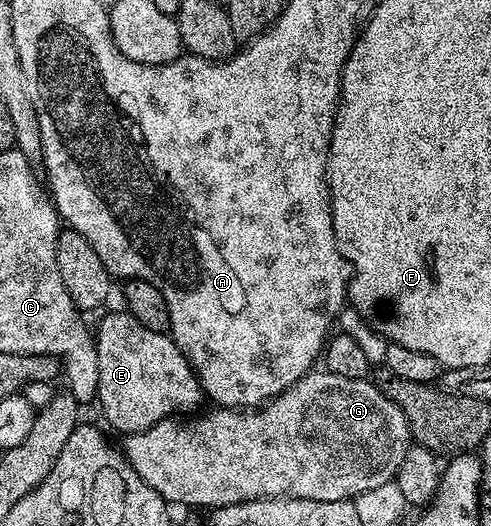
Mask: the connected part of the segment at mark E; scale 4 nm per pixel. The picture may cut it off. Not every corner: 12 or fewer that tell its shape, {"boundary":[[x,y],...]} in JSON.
{"boundary":[[102,317],[96,402],[120,433],[203,403],[166,332]]}

